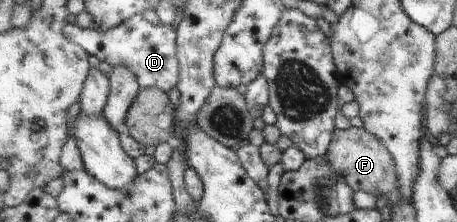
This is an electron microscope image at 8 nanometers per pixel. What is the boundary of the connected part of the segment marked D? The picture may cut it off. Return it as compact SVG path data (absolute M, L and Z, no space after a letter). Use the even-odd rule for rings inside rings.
M135 16L130 22L120 25L114 30L101 31L93 28L83 29L76 23L70 25L67 23L63 35L70 42L81 46L90 56L95 56L100 62L106 62L113 69L125 68L129 70L137 80L140 88L158 87L161 91L169 93L177 87L179 83L179 62L177 57L177 31L169 26L160 23L158 26L148 23L142 16Z

